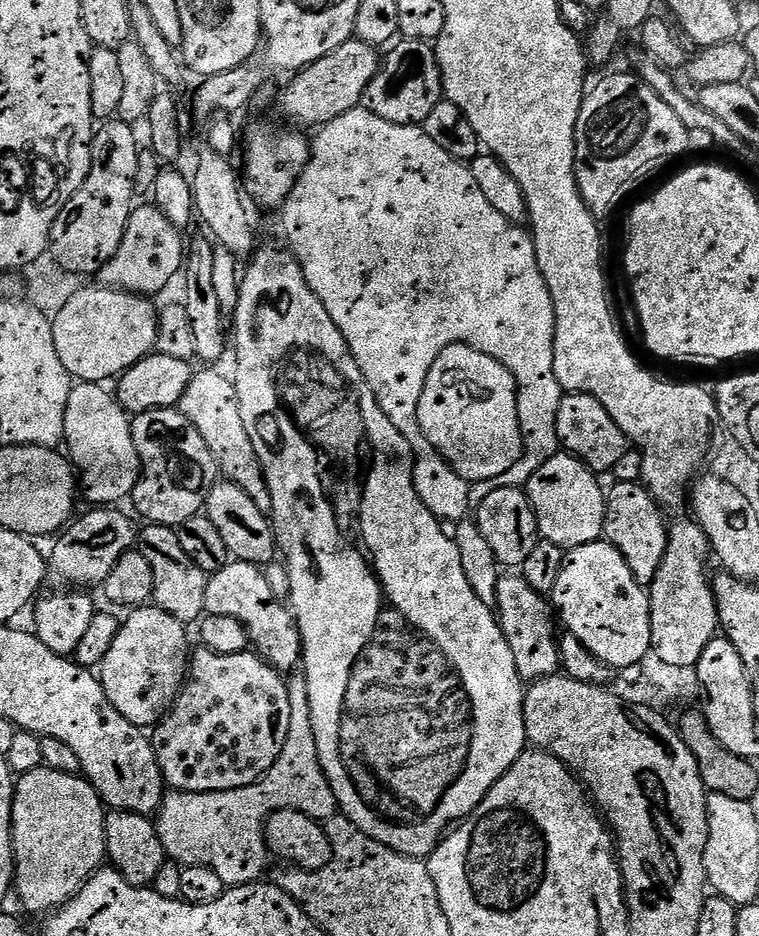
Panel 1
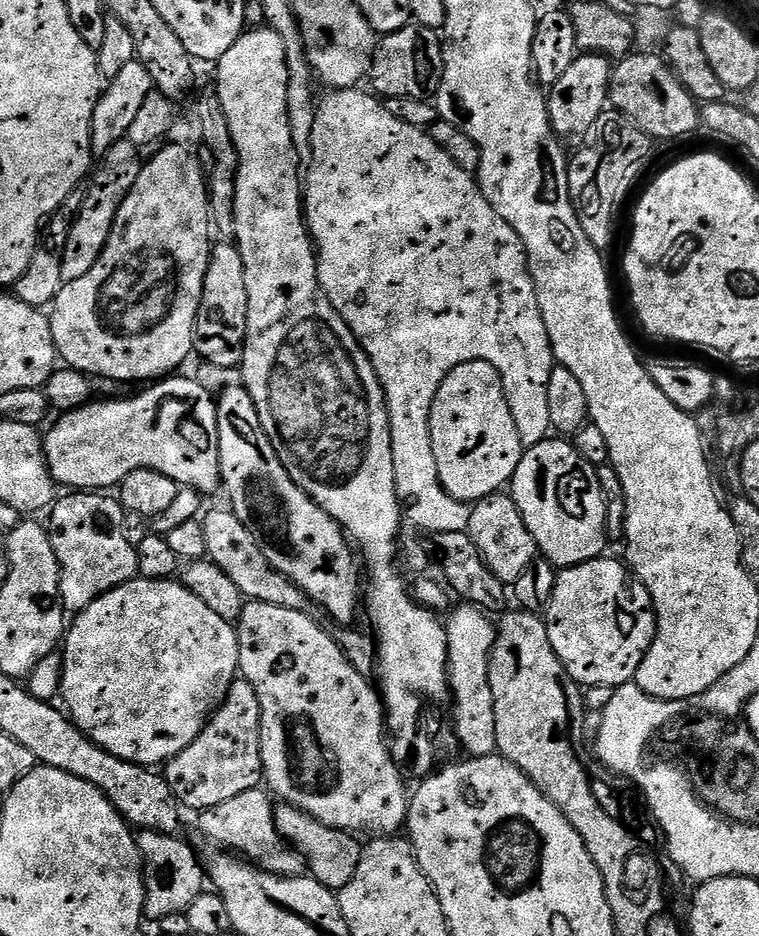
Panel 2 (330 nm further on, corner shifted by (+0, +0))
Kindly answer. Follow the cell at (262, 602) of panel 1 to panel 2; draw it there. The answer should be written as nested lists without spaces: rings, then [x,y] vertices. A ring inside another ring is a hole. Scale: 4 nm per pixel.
[[[248,600],[245,603],[239,620],[234,627],[238,638],[240,651],[239,675],[249,680],[254,686],[254,694],[258,694],[258,702],[262,706],[262,766],[264,767],[263,783],[267,791],[277,801],[294,806],[308,816],[314,817],[331,828],[338,828],[341,832],[360,834],[360,831],[372,832],[368,834],[396,834],[405,827],[408,818],[408,802],[410,788],[404,785],[404,776],[401,765],[397,764],[392,756],[389,737],[386,735],[386,709],[383,699],[365,673],[354,670],[354,666],[346,658],[346,654],[336,644],[335,635],[331,631],[323,632],[312,621],[313,617],[306,612],[298,610],[285,610],[283,606],[270,606],[270,602]]]

